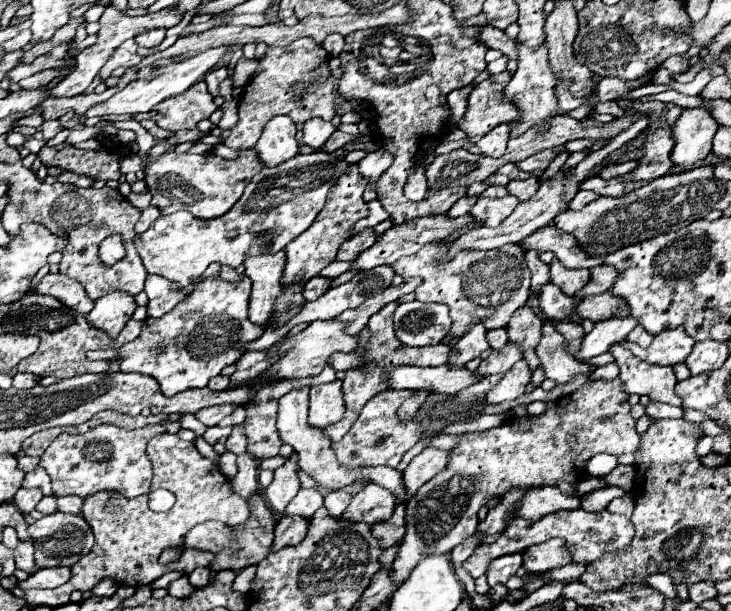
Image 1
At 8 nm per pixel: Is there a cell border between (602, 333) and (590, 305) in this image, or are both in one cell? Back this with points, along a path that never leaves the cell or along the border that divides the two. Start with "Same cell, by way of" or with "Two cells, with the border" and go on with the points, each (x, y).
Two cells, with the border (594, 323), (602, 322), (603, 320), (608, 320), (617, 316), (623, 317), (630, 315)

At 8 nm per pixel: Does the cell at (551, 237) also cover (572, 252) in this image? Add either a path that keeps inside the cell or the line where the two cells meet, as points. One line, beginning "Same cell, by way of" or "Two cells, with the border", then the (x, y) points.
Same cell, by way of (560, 248)

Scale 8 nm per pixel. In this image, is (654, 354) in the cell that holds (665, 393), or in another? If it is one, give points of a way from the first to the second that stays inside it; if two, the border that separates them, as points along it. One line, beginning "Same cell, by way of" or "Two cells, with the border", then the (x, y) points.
Two cells, with the border (621, 343), (621, 346), (630, 350), (637, 358), (649, 364), (673, 367)

